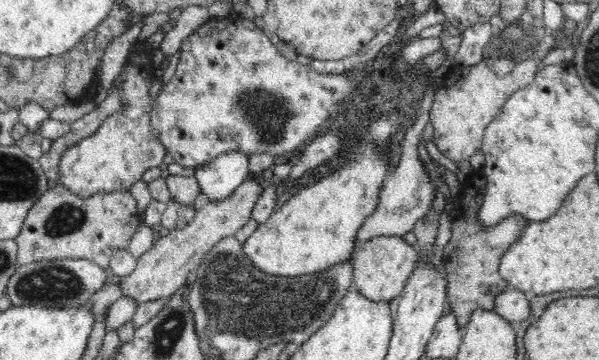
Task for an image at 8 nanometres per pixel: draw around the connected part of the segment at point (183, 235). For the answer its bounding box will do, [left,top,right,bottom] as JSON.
[119,177,265,304]

